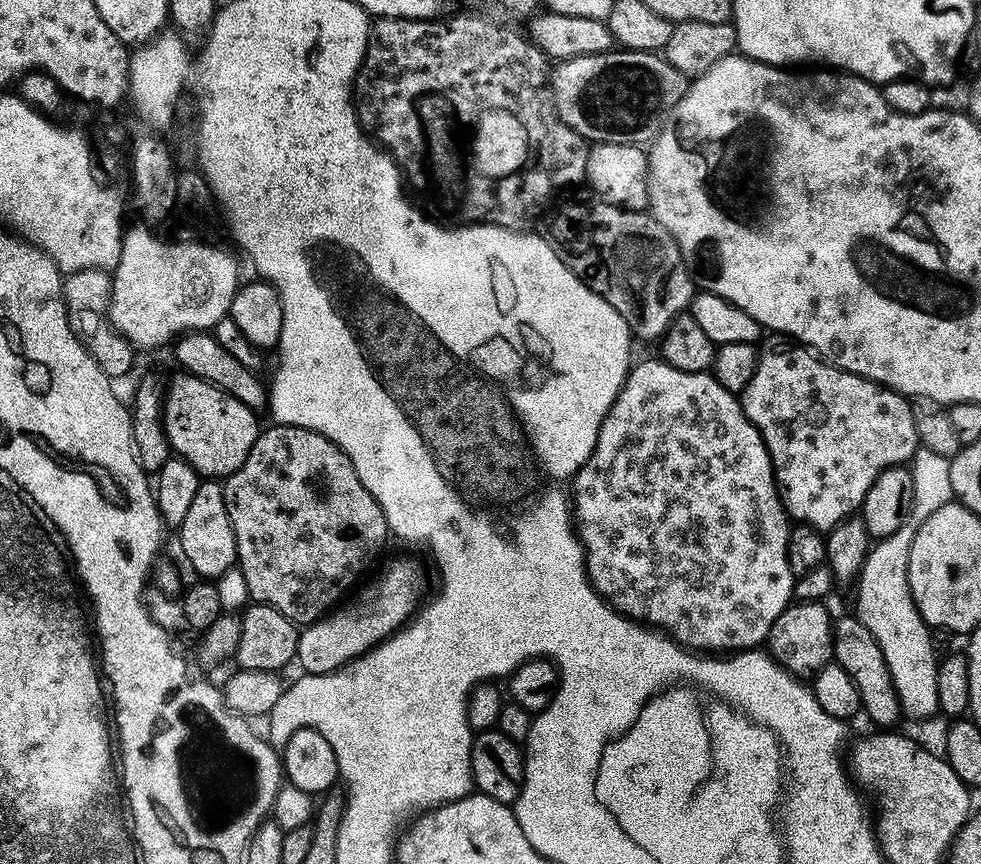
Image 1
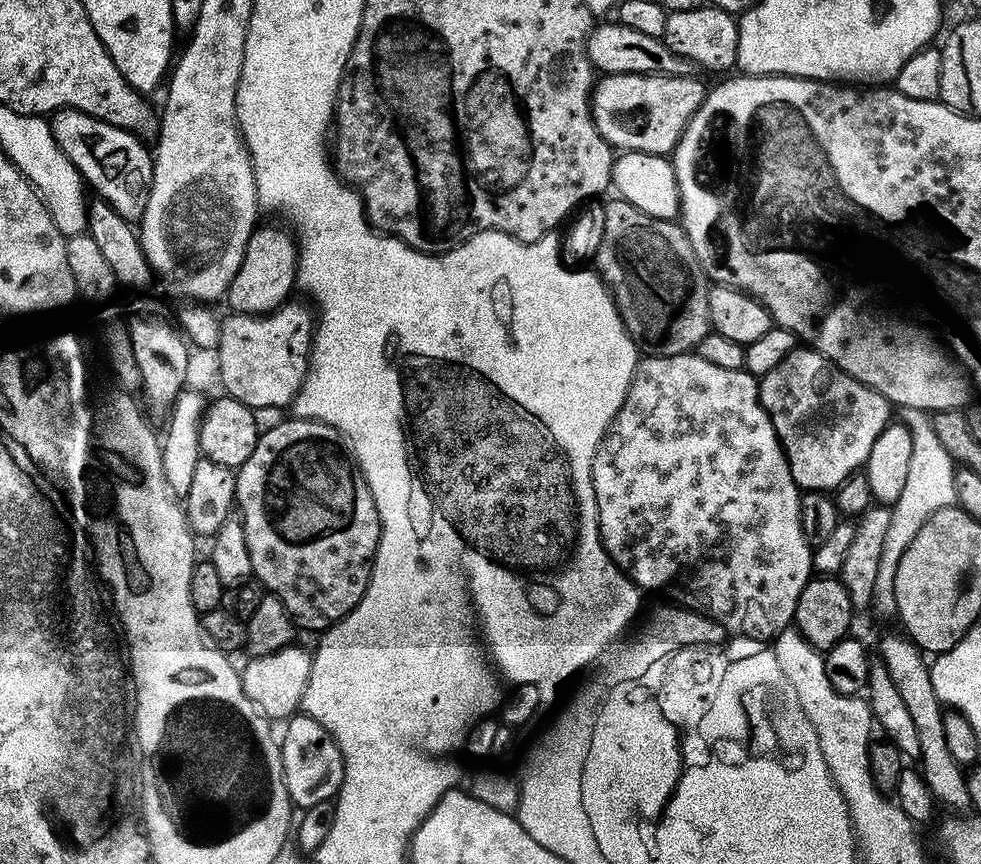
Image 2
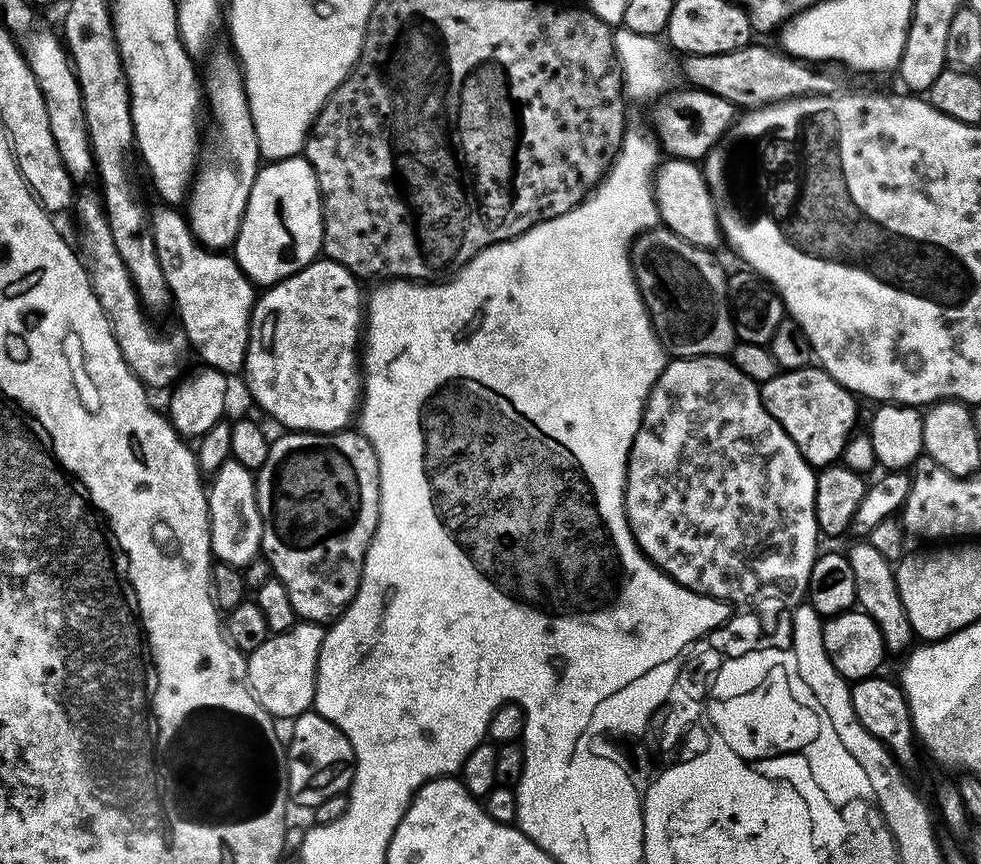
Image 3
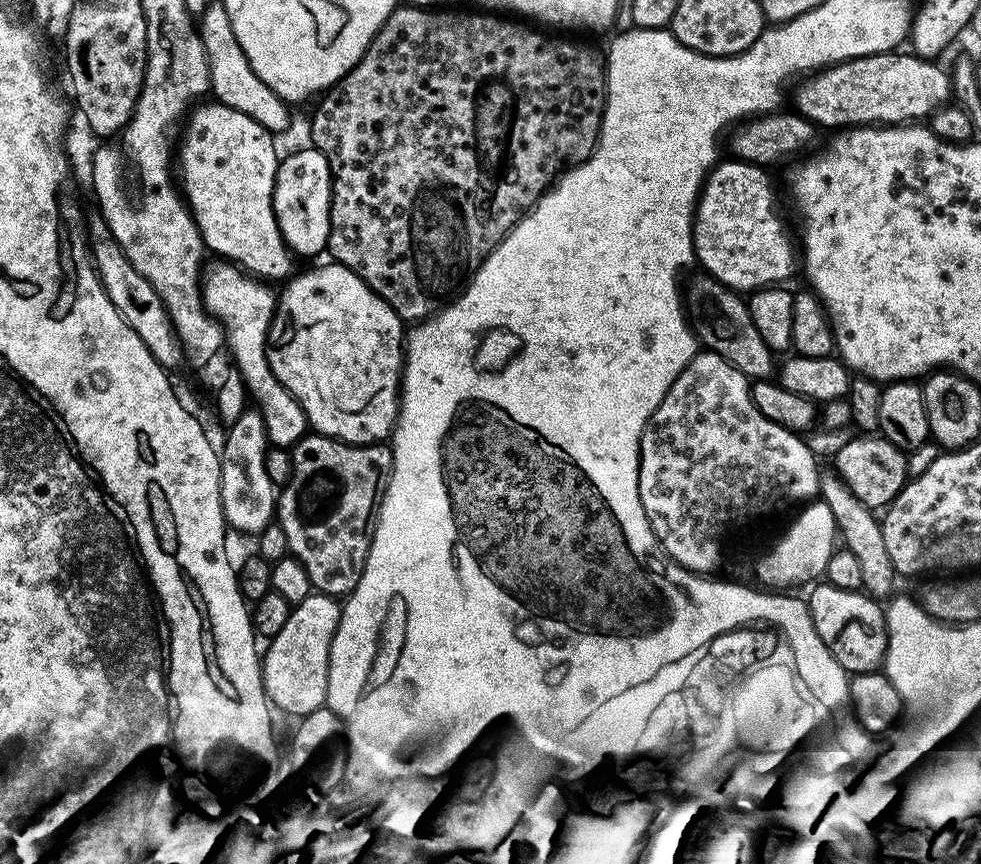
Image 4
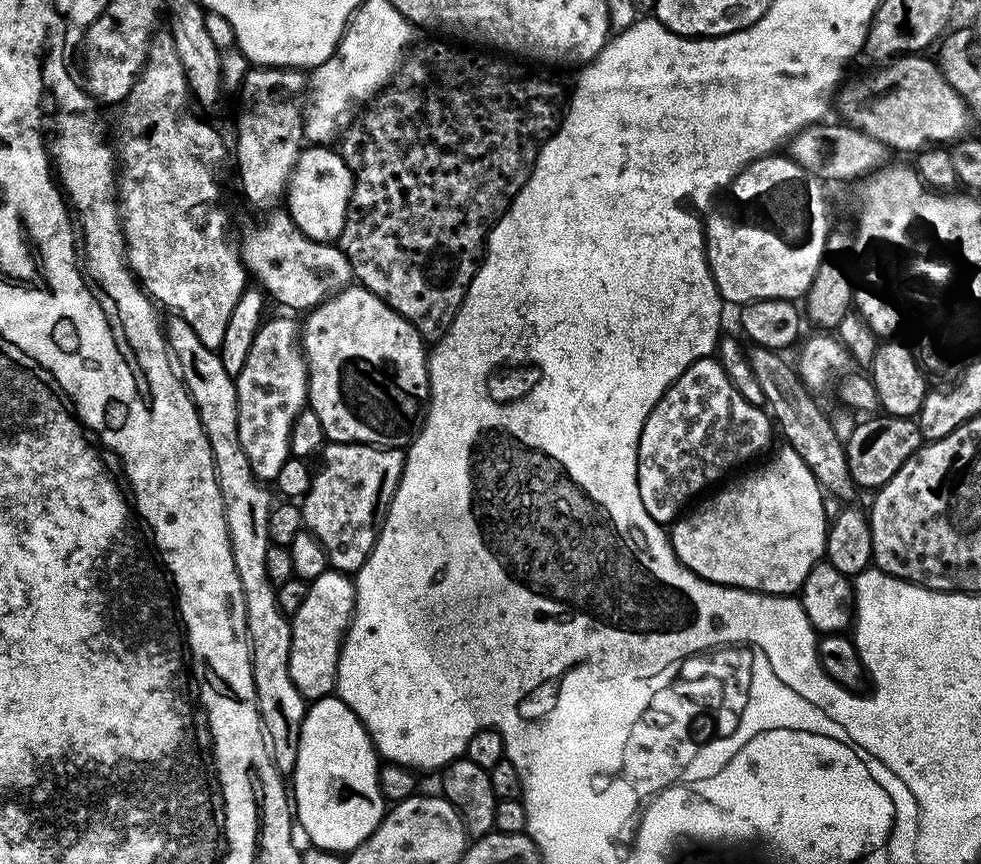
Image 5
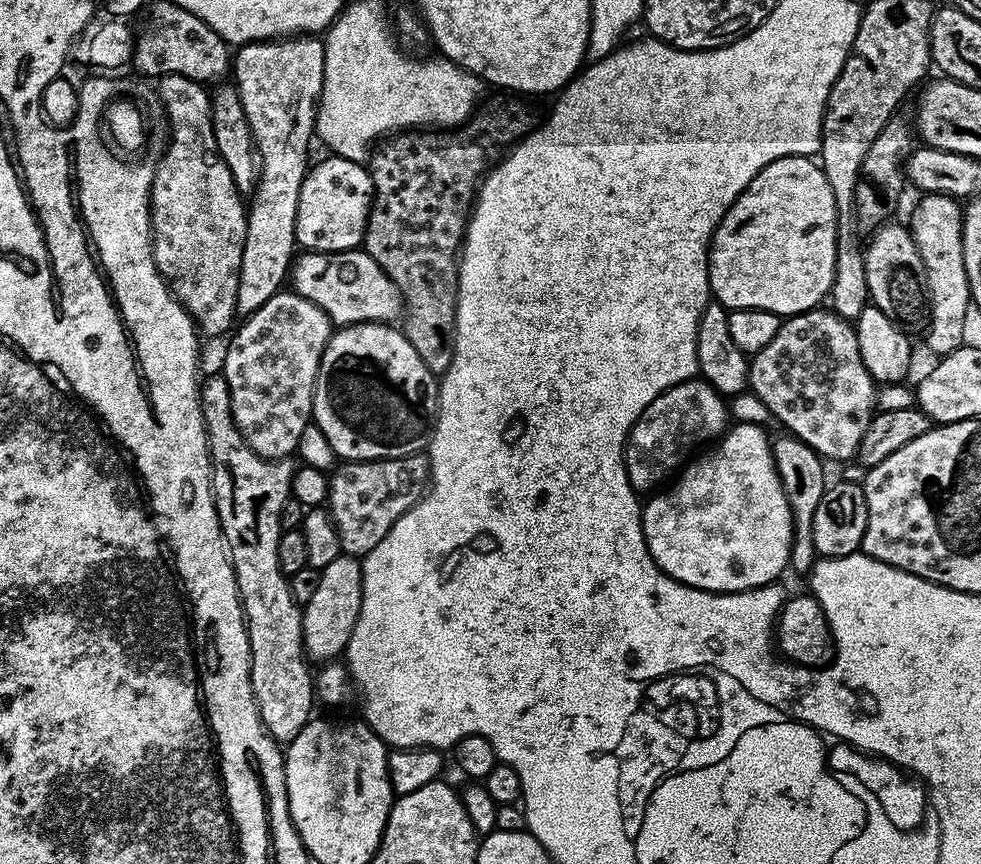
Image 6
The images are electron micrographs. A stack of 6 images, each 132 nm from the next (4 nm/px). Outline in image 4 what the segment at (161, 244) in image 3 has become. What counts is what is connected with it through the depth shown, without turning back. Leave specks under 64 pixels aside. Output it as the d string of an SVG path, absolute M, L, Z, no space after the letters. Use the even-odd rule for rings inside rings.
M231 262L209 263L202 272L202 299L209 316L220 323L224 331L226 352L236 363L235 371L243 380L247 393L256 400L263 416L264 429L273 447L292 447L308 430L305 412L289 392L276 380L268 365L268 331L276 312L278 299L265 281L247 273Z

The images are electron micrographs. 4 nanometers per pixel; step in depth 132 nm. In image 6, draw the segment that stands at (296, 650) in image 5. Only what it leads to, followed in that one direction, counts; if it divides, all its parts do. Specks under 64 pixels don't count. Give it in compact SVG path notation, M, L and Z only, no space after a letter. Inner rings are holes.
M341 554L320 572L318 590L303 605L304 650L313 661L328 662L345 651L348 639L360 613L362 595L362 564L355 556Z

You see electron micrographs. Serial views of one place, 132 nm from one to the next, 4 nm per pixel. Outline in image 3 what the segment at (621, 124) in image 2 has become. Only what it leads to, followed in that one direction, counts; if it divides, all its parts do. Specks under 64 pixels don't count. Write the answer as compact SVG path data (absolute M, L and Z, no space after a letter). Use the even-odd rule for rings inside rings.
M701 88L687 91L672 90L663 98L657 99L652 120L656 123L658 143L669 157L700 162L737 119L738 109L736 105L726 102L726 98L718 98L718 94L704 92Z

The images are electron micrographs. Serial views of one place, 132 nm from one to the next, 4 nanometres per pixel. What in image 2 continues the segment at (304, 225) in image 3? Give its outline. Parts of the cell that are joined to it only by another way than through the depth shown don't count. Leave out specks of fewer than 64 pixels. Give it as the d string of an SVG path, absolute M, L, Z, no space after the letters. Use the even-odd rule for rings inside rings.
M257 227L253 232L250 242L246 246L246 254L242 266L238 270L238 274L234 274L234 278L230 282L226 293L226 301L228 300L229 309L232 312L245 312L251 316L263 316L266 312L273 312L279 308L281 304L289 299L288 296L297 287L296 282L296 261L298 259L298 244L294 239L291 231L283 232L280 228L264 228Z

